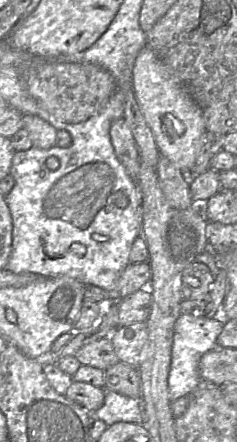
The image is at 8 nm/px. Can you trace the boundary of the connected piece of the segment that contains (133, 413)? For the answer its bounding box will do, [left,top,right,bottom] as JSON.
[93,391,143,426]

